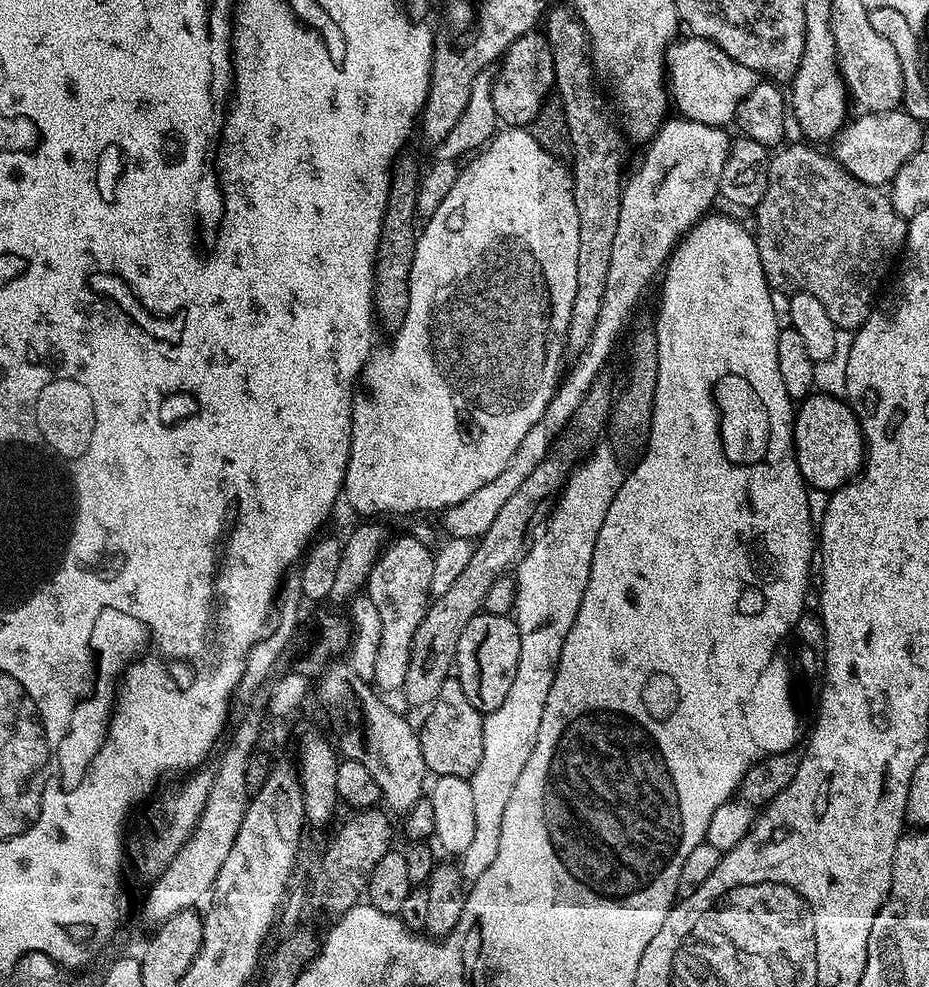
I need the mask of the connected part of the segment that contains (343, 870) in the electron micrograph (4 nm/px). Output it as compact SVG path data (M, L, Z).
M383 807L361 808L336 832L320 860L320 876L324 879L324 908L328 912L343 914L361 903L368 884L368 876L382 856L393 847L392 824Z

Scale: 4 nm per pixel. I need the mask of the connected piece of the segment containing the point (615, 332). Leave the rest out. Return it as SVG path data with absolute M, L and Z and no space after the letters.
M672 118L665 119L664 123L660 125L660 129L656 131L656 135L652 137L651 140L647 141L646 147L648 148L644 152L644 157L640 160L640 165L637 166L636 169L631 172L630 175L623 181L621 190L620 190L620 209L618 210L618 231L614 233L614 250L610 253L610 274L606 274L606 294L604 295L604 301L602 302L602 307L598 309L598 322L594 322L594 330L590 334L590 342L586 342L586 346L580 351L580 353L575 357L576 366L574 371L572 371L568 378L567 376L559 383L555 393L550 398L550 402L546 406L546 410L542 414L542 418L538 421L538 423L533 426L530 430L526 430L526 438L522 438L522 442L518 442L518 450L514 450L514 458L510 458L510 462L506 462L506 470L502 470L502 474L498 474L498 478L494 478L494 482L486 482L486 486L481 486L480 489L474 490L474 494L470 494L470 498L462 498L462 502L458 502L454 506L450 506L449 508L443 509L442 517L444 516L444 528L448 531L447 535L454 539L468 539L470 541L476 542L479 541L481 536L486 534L486 530L490 530L490 525L494 523L494 518L498 518L498 510L502 510L502 506L506 506L506 501L510 499L510 497L514 494L514 490L518 490L518 486L522 486L522 482L526 482L526 478L530 478L530 474L534 474L534 470L538 467L543 460L549 459L550 453L548 452L552 448L552 443L556 440L556 435L559 434L560 431L563 430L564 427L569 427L570 421L575 417L576 411L578 410L579 404L583 400L583 396L587 394L590 386L594 383L597 383L600 371L604 368L604 363L607 362L608 358L612 354L612 350L616 346L616 339L620 336L620 331L623 330L624 326L627 324L628 319L632 316L632 311L636 308L636 303L640 300L640 295L643 294L644 291L648 288L648 283L651 282L652 279L657 279L658 273L663 269L664 265L667 264L669 256L672 255L673 248L676 247L681 236L684 235L685 232L688 231L689 228L692 227L693 224L696 223L697 220L701 219L709 211L708 208L712 203L717 202L720 190L720 179L722 178L722 170L726 166L726 160L730 147L730 137L728 138L727 134L724 132L725 129L723 127L712 127L709 124L703 124L702 122L698 122L697 120L686 120L683 118L675 118L676 120L672 120Z

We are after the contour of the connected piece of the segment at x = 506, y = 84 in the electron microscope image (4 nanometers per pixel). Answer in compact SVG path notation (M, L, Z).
M540 30L522 34L522 38L518 38L504 51L494 72L492 93L497 121L512 128L531 125L544 103L553 95L555 87L554 54L548 45L547 35Z

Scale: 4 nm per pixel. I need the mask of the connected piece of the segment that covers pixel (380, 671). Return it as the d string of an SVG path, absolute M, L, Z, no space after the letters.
M400 536L389 543L370 570L366 594L378 606L381 619L381 638L374 658L374 684L381 693L399 693L406 680L410 660L410 646L414 642L414 630L426 614L430 603L431 568L433 549L428 549L416 536Z

